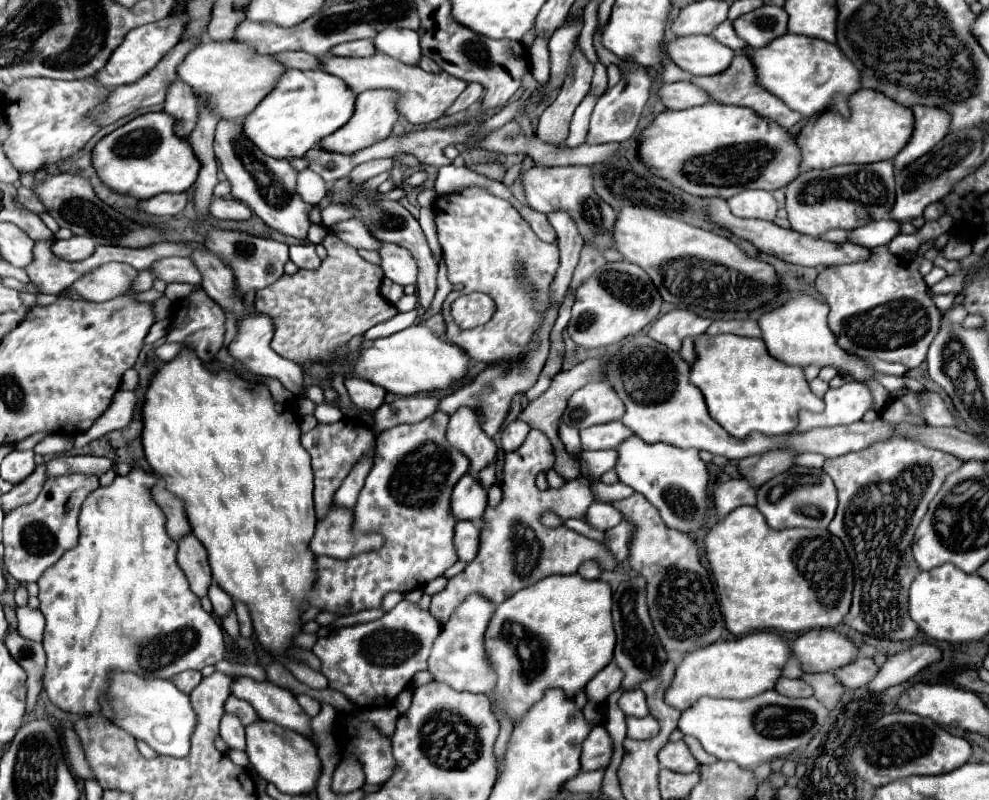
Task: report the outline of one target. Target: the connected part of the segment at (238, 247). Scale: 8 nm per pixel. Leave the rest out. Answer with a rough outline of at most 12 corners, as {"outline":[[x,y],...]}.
{"outline":[[211,230],[205,246],[245,296],[283,276],[287,244]]}

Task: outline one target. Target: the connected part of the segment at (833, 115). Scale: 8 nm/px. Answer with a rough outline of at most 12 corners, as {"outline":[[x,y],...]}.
{"outline":[[861,88],[811,116],[801,170],[893,160],[913,110]]}

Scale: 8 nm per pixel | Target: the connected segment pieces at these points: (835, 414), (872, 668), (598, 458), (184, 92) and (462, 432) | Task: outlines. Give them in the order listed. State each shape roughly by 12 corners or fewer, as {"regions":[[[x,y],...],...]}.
{"regions":[[[845,382],[823,396],[825,410],[799,412],[799,432],[815,424],[847,426],[873,406],[863,382]],[[857,658],[835,670],[845,688],[861,688],[875,678],[873,658]],[[615,450],[581,452],[581,474],[591,482],[617,462]],[[175,80],[167,90],[165,112],[177,120],[179,136],[191,134],[199,98]],[[459,408],[447,442],[467,460],[467,474],[495,462],[495,442],[477,426],[473,410]]]}

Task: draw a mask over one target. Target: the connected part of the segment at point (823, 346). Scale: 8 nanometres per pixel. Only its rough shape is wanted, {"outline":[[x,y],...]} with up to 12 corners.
{"outline":[[803,292],[757,322],[771,356],[833,366],[887,392],[925,390],[901,376],[877,376],[841,350],[827,326],[827,304]]}

